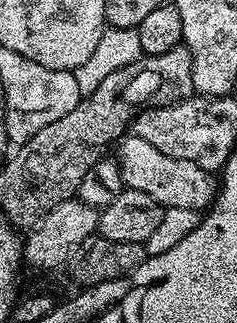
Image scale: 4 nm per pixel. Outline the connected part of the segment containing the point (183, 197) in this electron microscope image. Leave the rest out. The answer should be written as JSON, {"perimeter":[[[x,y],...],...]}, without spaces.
{"perimeter":[[[135,136],[119,139],[119,146],[120,175],[123,176],[127,189],[146,192],[146,196],[150,196],[165,208],[194,208],[204,212],[216,201],[218,178],[213,171],[198,168],[198,164],[190,160],[174,160],[174,156],[158,152],[158,148],[153,148],[146,144],[146,140]]]}

